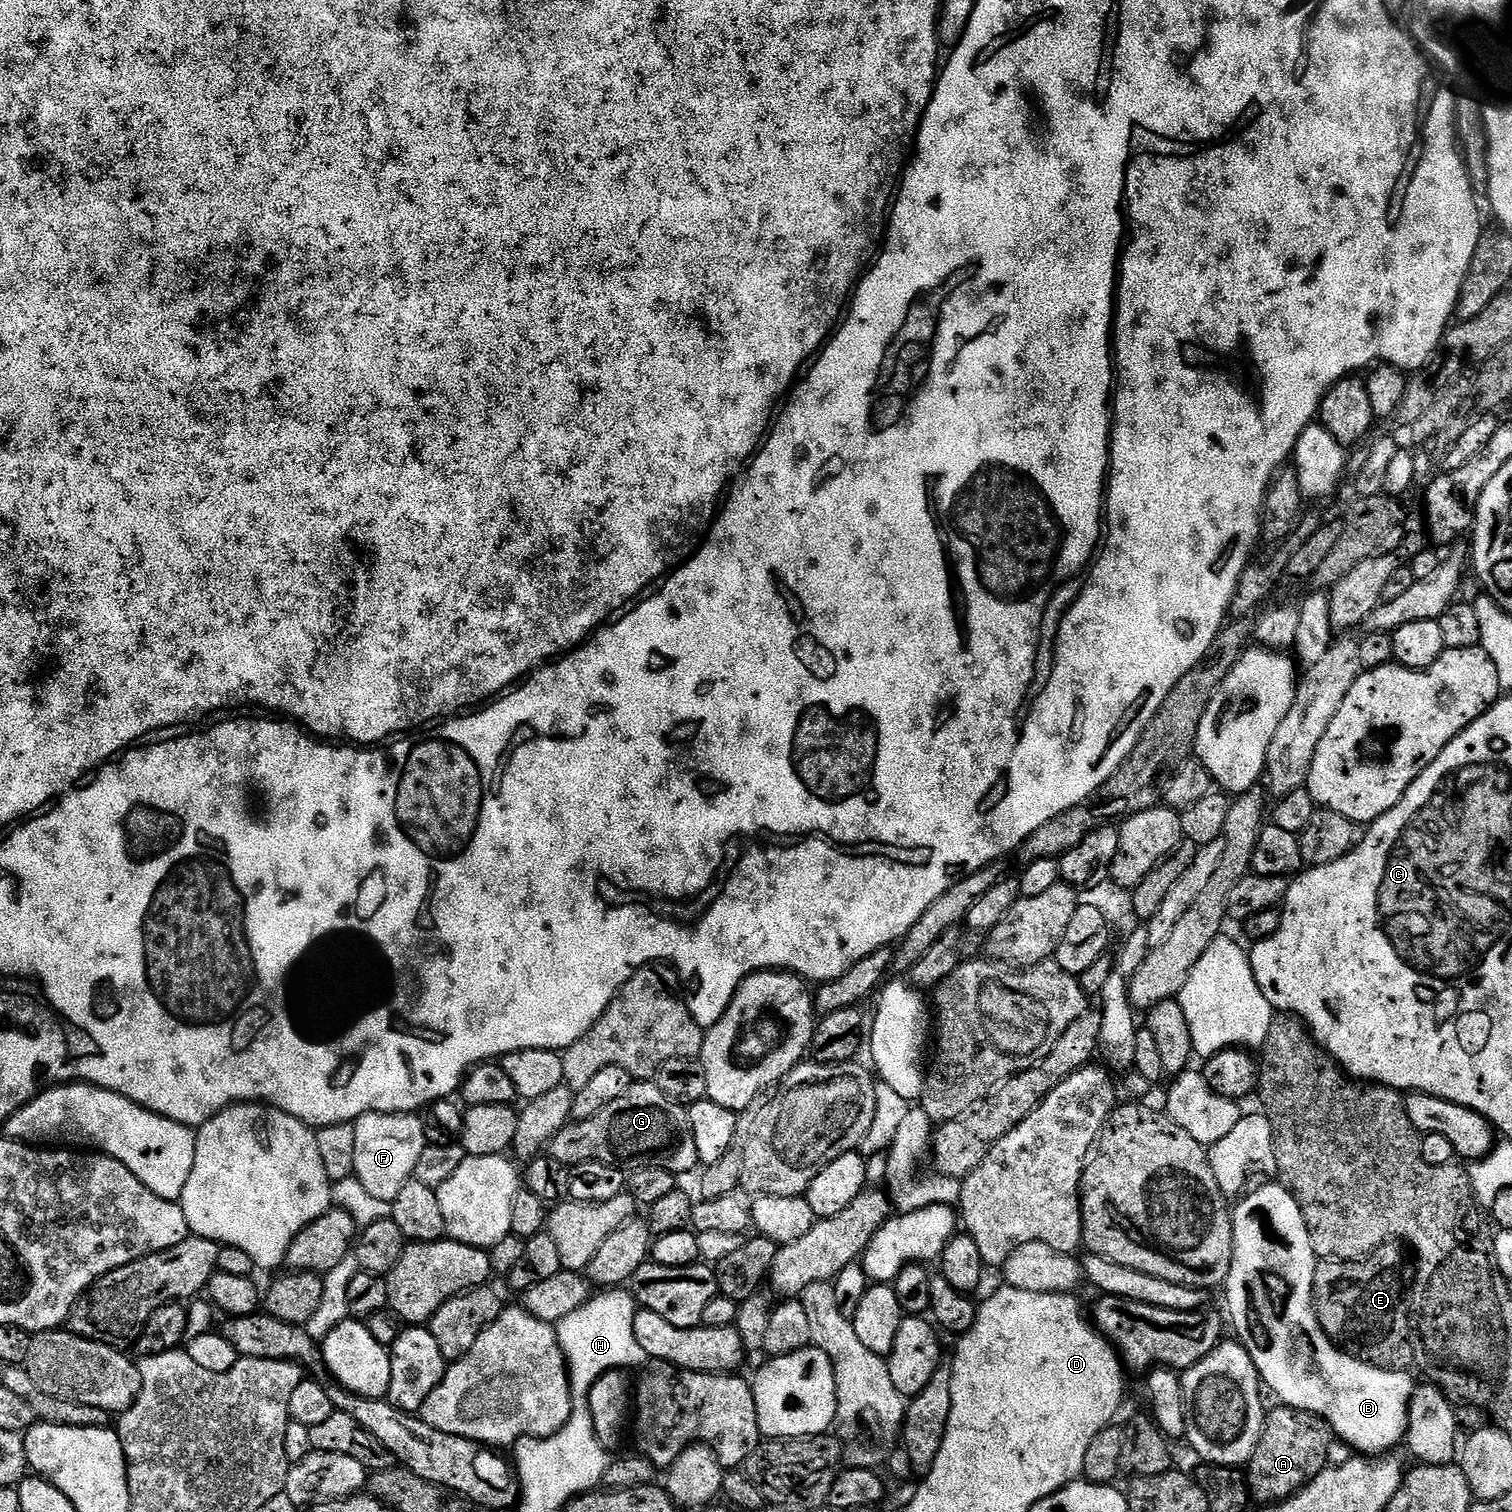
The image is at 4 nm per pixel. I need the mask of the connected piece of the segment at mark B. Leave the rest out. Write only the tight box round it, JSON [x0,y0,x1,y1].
[1222,1182,1418,1454]

